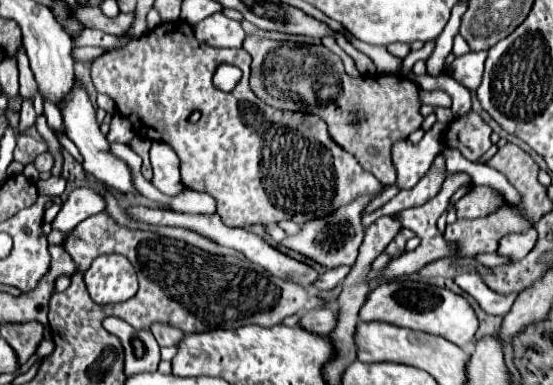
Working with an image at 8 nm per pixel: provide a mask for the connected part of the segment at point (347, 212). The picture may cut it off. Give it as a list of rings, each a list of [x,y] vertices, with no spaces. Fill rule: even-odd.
[[[376,195],[372,197],[358,197],[356,201],[336,209],[336,213],[330,213],[328,217],[322,217],[322,219],[312,219],[308,223],[302,223],[300,225],[300,231],[296,235],[288,235],[286,239],[280,241],[280,245],[324,265],[326,269],[334,269],[334,267],[340,267],[340,265],[354,265],[356,263],[356,257],[358,257],[358,247],[360,247],[360,241],[364,239],[364,231],[366,227],[362,225],[362,213],[366,209],[366,205],[374,199]]]

